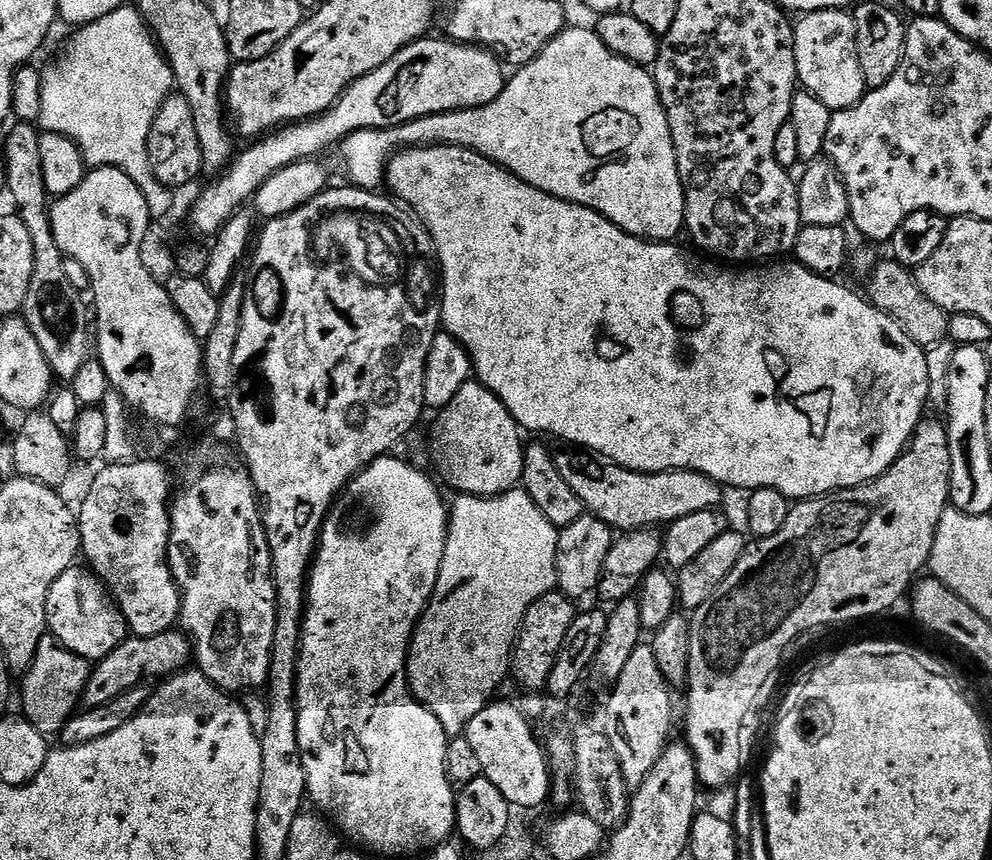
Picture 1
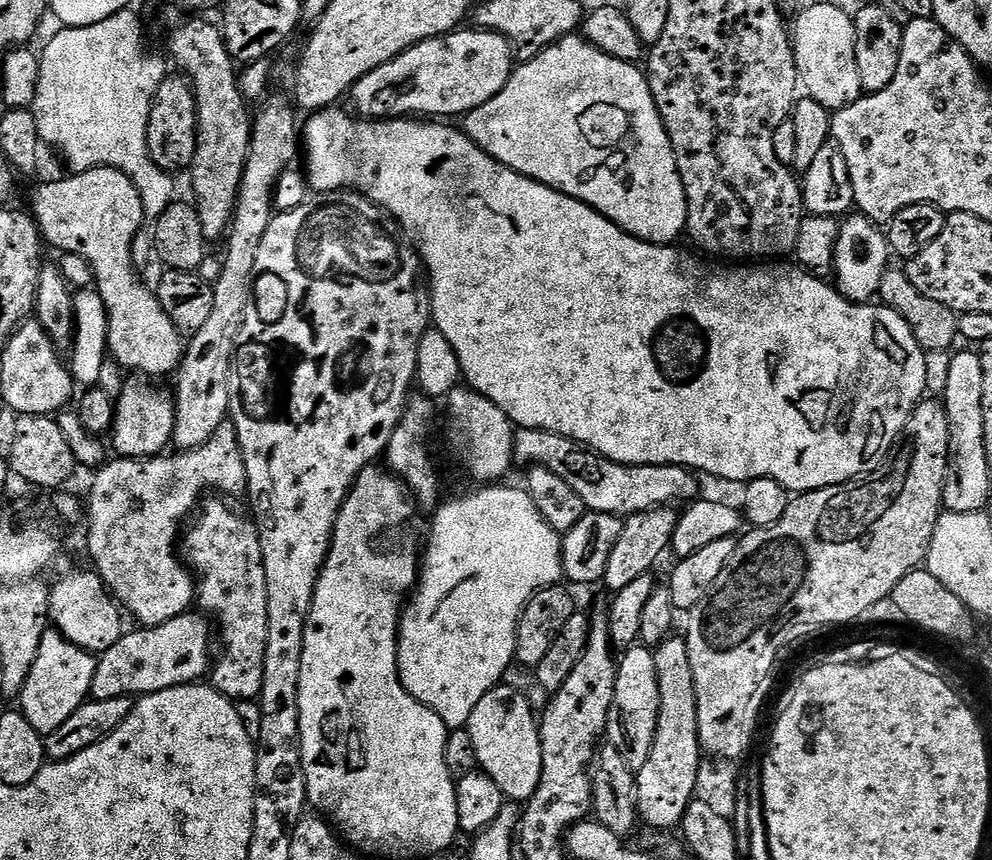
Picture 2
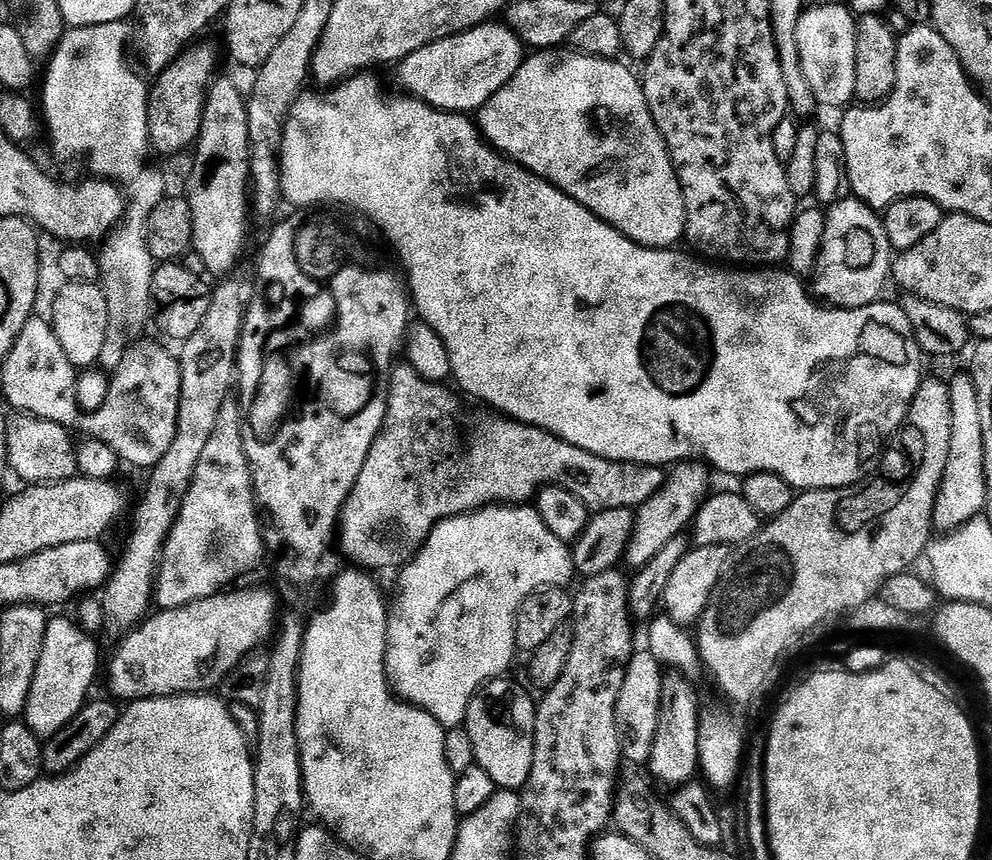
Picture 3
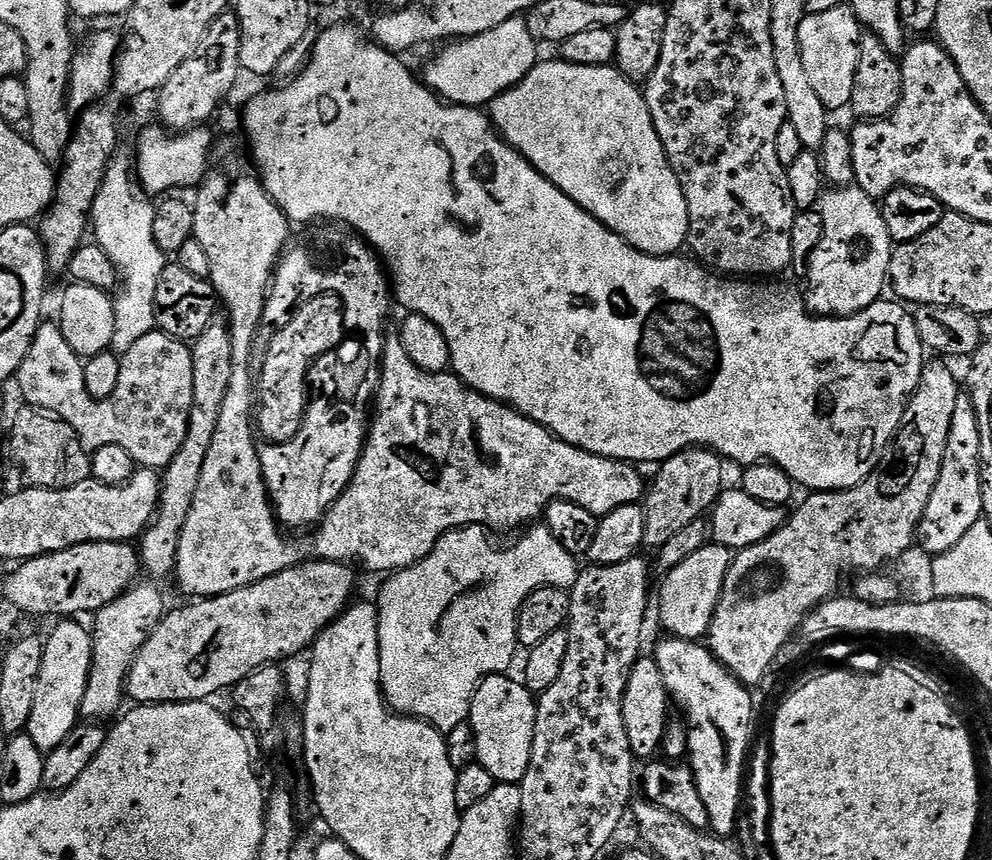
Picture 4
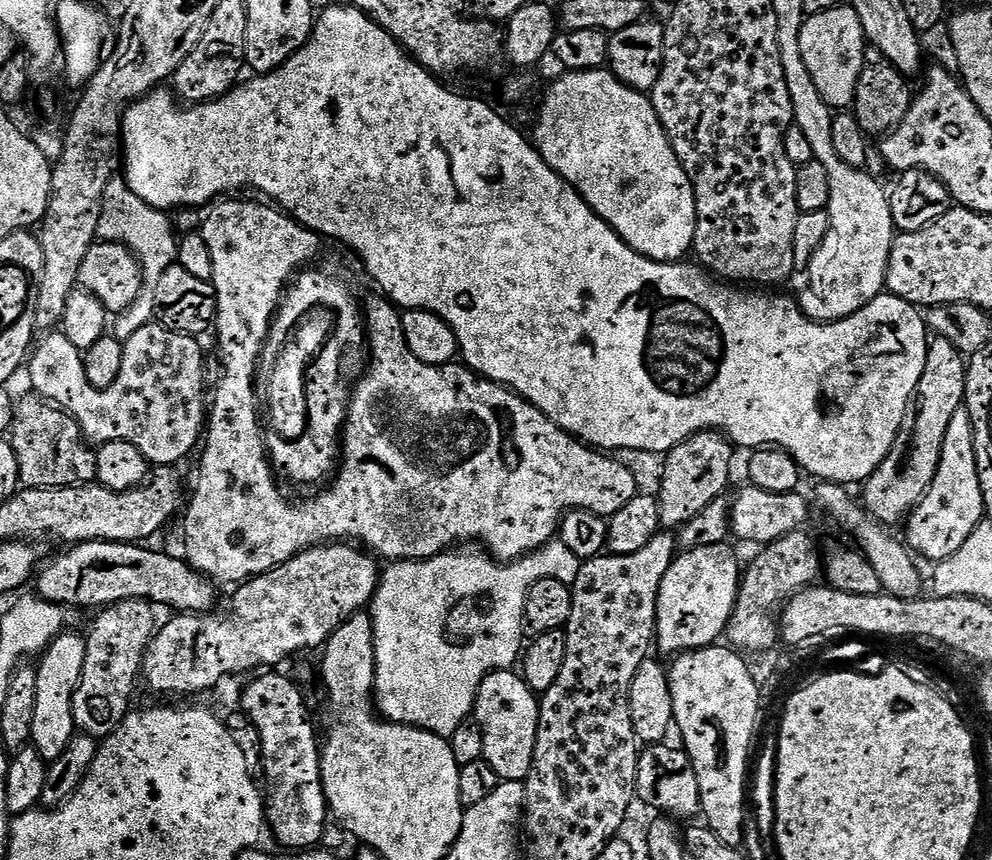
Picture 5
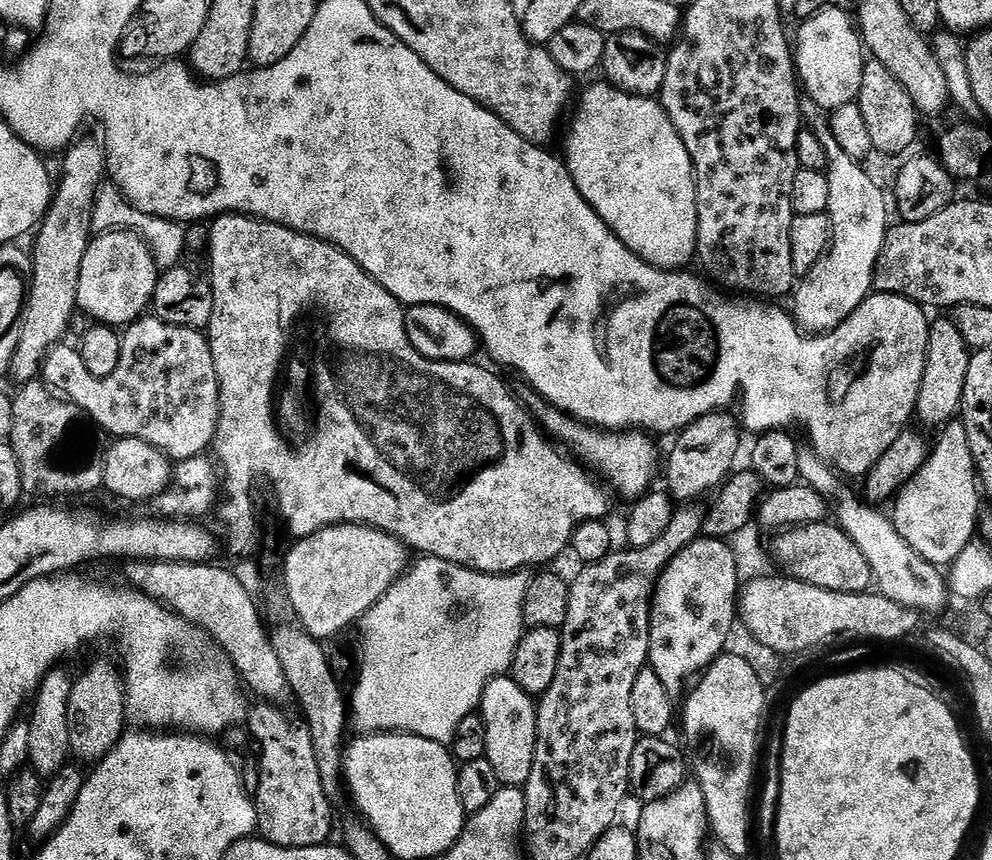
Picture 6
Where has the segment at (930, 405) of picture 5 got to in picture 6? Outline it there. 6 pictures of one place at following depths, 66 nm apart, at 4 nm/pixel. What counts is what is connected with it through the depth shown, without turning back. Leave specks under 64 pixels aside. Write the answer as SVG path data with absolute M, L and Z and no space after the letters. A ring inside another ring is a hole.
M951 319L931 321L928 330L928 353L926 366L922 374L922 382L916 399L915 419L924 424L943 426L960 411L960 403L964 397L966 386L966 370L970 359L968 343L958 334Z

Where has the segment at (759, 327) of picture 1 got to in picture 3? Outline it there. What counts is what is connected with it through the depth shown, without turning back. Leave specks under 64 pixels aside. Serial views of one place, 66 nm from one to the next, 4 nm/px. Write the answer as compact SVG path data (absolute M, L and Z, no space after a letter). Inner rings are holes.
M357 74L349 76L347 80L335 85L331 90L320 90L317 96L301 95L300 99L293 104L288 120L284 123L284 141L280 147L280 191L285 201L304 208L300 210L316 210L321 206L343 206L361 217L367 218L373 225L378 226L383 239L390 245L391 251L398 257L403 271L406 273L408 287L410 289L410 300L414 305L414 312L423 323L434 329L442 338L442 342L448 348L450 354L450 366L454 380L460 383L459 391L465 397L473 396L492 408L497 408L501 417L509 420L517 420L519 424L529 424L535 428L541 428L544 432L554 434L558 439L564 440L567 444L578 446L590 454L602 457L603 460L610 460L617 464L643 464L645 466L675 466L689 460L703 461L711 466L717 473L725 472L728 476L740 476L747 478L756 473L772 473L782 477L794 490L815 490L818 488L850 488L857 483L856 480L863 472L872 468L872 463L880 456L884 443L895 437L901 431L902 425L907 421L908 408L912 405L912 399L925 379L924 360L925 353L920 351L920 343L916 341L916 335L910 324L910 318L906 318L903 307L899 303L884 304L877 302L865 308L834 308L825 306L818 302L817 297L811 291L804 289L805 281L791 270L785 270L780 266L764 266L759 270L737 270L732 266L717 266L712 262L705 262L695 255L687 256L680 250L669 250L667 248L643 248L642 245L634 243L630 238L612 228L605 220L599 220L596 215L586 206L582 206L574 198L570 198L561 188L556 188L550 181L544 180L541 176L535 176L528 172L522 164L515 164L507 156L496 151L487 140L484 139L477 121L464 114L455 112L442 112L438 108L432 108L422 100L417 100L407 94L392 96L387 100L384 92L380 89L378 81L372 74Z

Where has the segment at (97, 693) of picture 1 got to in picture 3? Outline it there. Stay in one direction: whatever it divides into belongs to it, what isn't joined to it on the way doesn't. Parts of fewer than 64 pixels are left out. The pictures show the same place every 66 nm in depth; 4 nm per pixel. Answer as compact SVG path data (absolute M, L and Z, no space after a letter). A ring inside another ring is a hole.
M260 588L257 592L234 592L230 596L226 595L228 594L210 596L181 608L170 608L161 611L161 616L153 615L141 623L112 664L112 677L108 680L108 688L113 692L111 695L117 701L131 702L163 696L208 694L216 690L219 684L221 687L241 664L260 650L264 643L267 645L273 639L278 628L274 593Z

